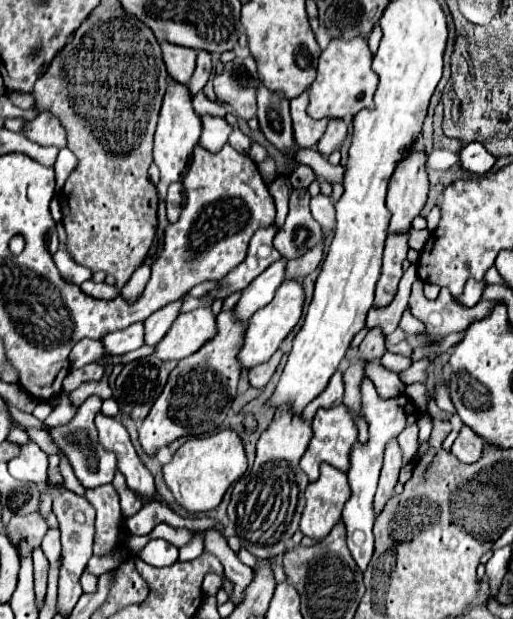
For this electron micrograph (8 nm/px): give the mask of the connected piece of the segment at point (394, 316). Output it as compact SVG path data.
M411 265L404 271L400 286L398 286L398 292L396 292L396 296L392 298L392 302L388 306L372 306L372 310L368 312L368 318L366 318L368 328L380 326L384 330L384 334L390 334L392 330L396 330L396 326L400 322L400 316L402 316L404 308L408 306L412 284L414 284L414 280L418 280L415 267L415 265Z

